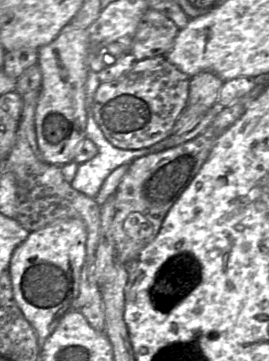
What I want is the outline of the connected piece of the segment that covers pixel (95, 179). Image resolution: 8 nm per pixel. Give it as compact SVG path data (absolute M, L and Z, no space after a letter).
M89 72L85 84L85 93L86 93L85 106L87 110L86 139L89 139L94 142L94 144L98 148L98 153L92 159L79 165L76 175L71 182L71 186L74 189L87 195L90 198L96 197L105 179L111 174L112 171L114 171L119 166L123 164L130 164L135 159L165 150L165 145L164 142L162 141L148 148L137 149L137 150L125 150L113 146L105 138L102 130L99 128L93 115L94 97L100 83L101 81L99 80L97 73Z

